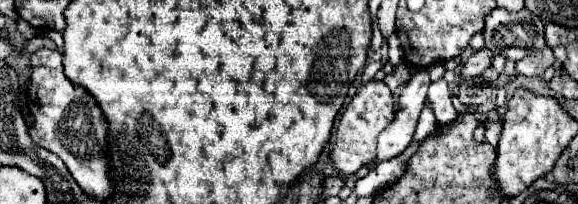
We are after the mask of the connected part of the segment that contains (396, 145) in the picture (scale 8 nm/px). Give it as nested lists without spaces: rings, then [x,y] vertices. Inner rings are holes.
[[[417,69],[411,81],[403,87],[399,97],[399,109],[395,113],[395,121],[379,135],[377,143],[377,161],[387,161],[391,157],[401,155],[415,133],[419,113],[427,99],[429,89],[429,73],[425,69]]]

